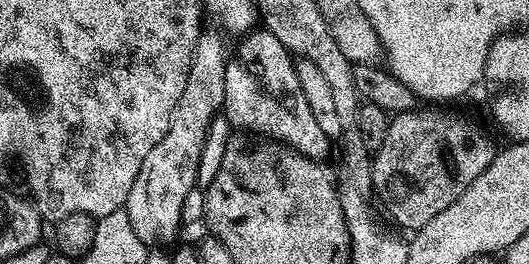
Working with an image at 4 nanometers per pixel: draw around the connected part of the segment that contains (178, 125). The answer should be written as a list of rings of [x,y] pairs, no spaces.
[[[207,28],[196,39],[188,79],[184,83],[184,95],[180,95],[180,103],[170,116],[168,131],[164,139],[160,139],[160,143],[156,143],[156,147],[148,151],[144,164],[140,166],[140,175],[136,175],[132,191],[128,191],[128,199],[124,206],[126,214],[128,219],[132,219],[136,235],[140,235],[140,239],[148,247],[162,245],[177,235],[178,228],[182,225],[182,212],[186,209],[186,200],[198,181],[198,168],[202,165],[202,152],[206,149],[206,136],[210,133],[210,124],[217,113],[219,116],[224,103],[227,38],[217,28],[214,29]]]

